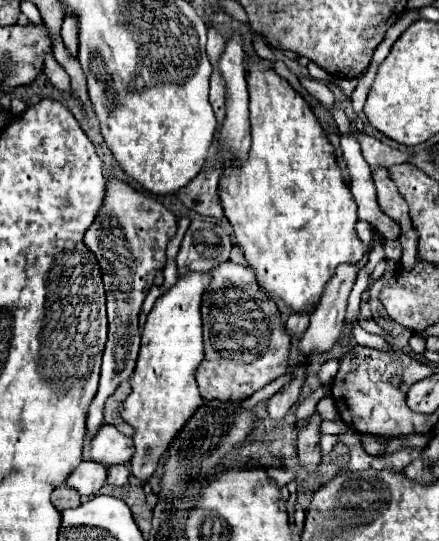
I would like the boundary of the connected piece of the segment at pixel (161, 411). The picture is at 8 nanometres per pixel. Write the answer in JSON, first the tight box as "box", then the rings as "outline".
{"box":[120,272,208,482],"outline":[[[190,272],[178,278],[176,286],[156,300],[142,330],[140,354],[130,376],[132,392],[120,406],[120,416],[134,428],[132,440],[136,452],[130,460],[130,472],[140,482],[148,482],[162,454],[168,452],[168,444],[176,438],[176,432],[180,432],[188,416],[204,404],[194,380],[194,370],[204,360],[200,302],[208,282],[208,272]]]}

